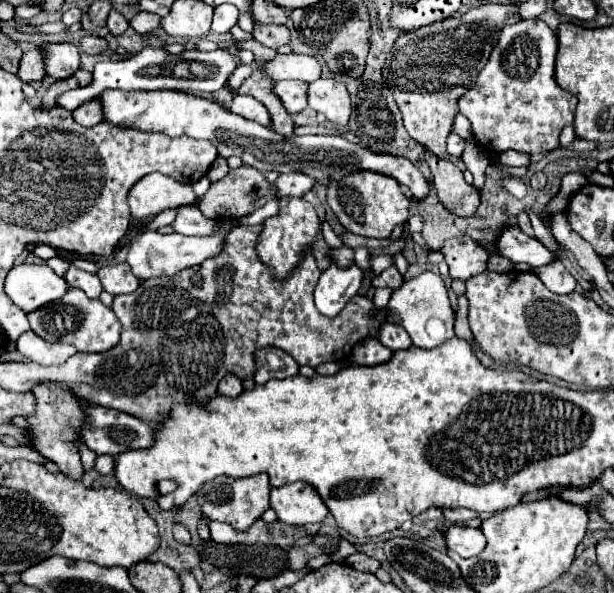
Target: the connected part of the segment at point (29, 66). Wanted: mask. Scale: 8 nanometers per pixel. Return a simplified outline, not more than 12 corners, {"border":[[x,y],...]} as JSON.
{"border":[[39,50],[21,56],[21,82],[45,78]]}

